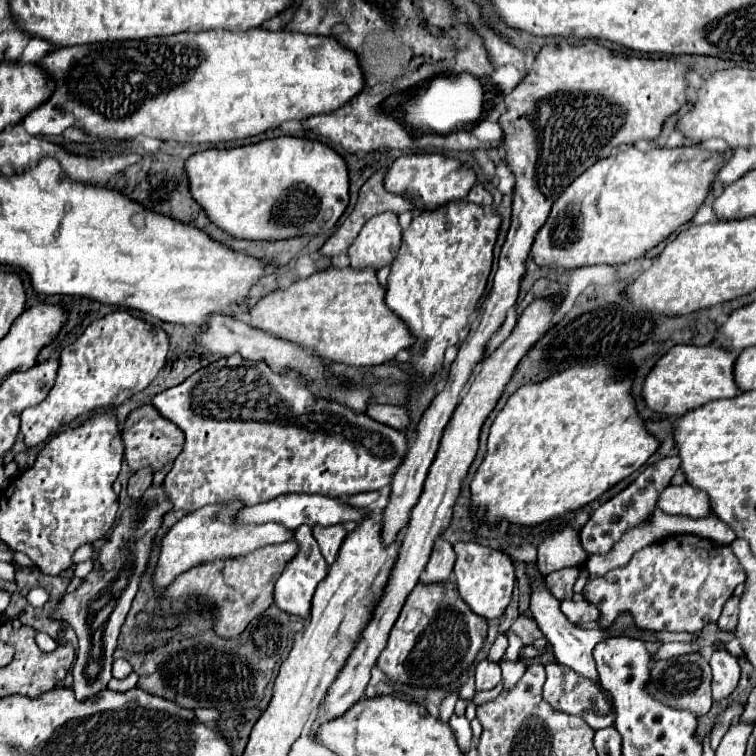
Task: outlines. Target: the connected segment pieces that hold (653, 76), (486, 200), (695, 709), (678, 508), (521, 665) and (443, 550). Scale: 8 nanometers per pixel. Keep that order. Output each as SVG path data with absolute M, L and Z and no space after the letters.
M596 43L544 45L520 85L504 95L506 113L500 115L498 123L504 133L504 161L516 177L512 223L502 245L492 289L480 305L466 341L458 349L442 393L432 399L430 407L418 421L416 437L408 447L400 469L396 469L392 477L392 495L382 519L384 543L392 543L406 525L410 509L422 493L422 485L438 451L444 427L458 405L460 391L468 383L474 367L482 361L486 343L504 323L508 309L516 303L528 249L532 247L536 231L548 219L552 203L590 165L608 157L614 147L658 137L664 119L676 113L686 101L684 71L688 71L688 67L666 59L654 61L644 57L612 55Z
M474 185L474 189L468 193L466 201L474 201L476 205L486 207L486 205L492 205L492 195L482 185Z
M688 653L678 655L668 661L658 661L650 667L650 681L646 681L646 691L660 703L670 705L674 709L684 709L694 713L696 717L702 717L712 707L712 693L710 693L710 665L704 655L700 653Z
M688 483L684 485L668 485L664 489L664 495L660 495L658 507L668 513L668 515L684 515L684 517L708 517L710 505L708 505L708 495L704 491L698 491L690 487Z
M502 661L500 667L502 667L502 685L504 685L504 691L514 689L516 683L518 683L518 679L526 671L526 663L524 661L518 661L518 663L506 663L506 661Z
M438 539L434 549L432 549L430 561L428 561L428 565L426 565L426 569L424 569L422 577L420 577L420 583L430 585L430 583L450 581L454 563L456 563L456 555L454 555L452 545L448 541L444 541L444 539Z

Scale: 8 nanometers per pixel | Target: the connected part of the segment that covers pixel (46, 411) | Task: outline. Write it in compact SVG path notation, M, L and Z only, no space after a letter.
M116 311L90 323L72 345L62 349L58 377L48 397L42 403L22 411L20 431L24 433L26 447L44 443L56 429L60 429L64 417L66 423L70 423L80 415L92 413L94 409L118 407L134 393L144 391L164 367L166 353L168 335L126 311Z

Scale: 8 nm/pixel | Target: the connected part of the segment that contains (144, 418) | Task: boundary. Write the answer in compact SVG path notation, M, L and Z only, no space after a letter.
M144 405L134 409L122 429L122 441L124 441L124 459L132 471L152 467L152 471L160 471L164 465L172 465L174 459L182 453L184 447L184 433L172 425L172 421L160 417L154 407Z

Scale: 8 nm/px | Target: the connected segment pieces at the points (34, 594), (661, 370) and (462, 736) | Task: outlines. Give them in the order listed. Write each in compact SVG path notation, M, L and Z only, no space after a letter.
M36 587L36 589L32 589L32 591L26 595L26 599L28 599L28 603L32 603L34 607L42 607L42 605L48 601L48 593L46 593L44 589Z
M674 345L664 357L650 369L642 383L642 399L648 409L664 415L680 415L688 409L700 407L708 401L728 399L740 393L734 383L734 361L738 353L722 347L696 347L696 345Z
M452 715L450 719L450 729L454 731L456 735L456 741L458 741L458 747L462 753L468 753L470 747L472 747L472 727L470 727L470 721L466 717L456 717Z

